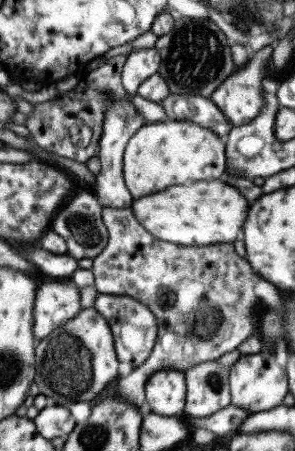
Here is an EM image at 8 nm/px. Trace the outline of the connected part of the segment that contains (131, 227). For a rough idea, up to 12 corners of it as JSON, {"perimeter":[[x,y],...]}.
{"perimeter":[[101,211],[97,293],[156,317],[148,358],[109,389],[144,410],[156,370],[255,333],[258,276],[232,243],[156,239]]}

